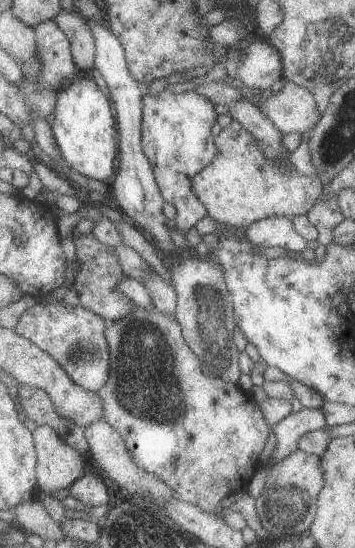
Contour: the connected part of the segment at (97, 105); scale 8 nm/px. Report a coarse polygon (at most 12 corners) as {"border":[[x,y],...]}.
{"border":[[92,78],[59,93],[55,136],[70,167],[111,184],[121,130]]}

